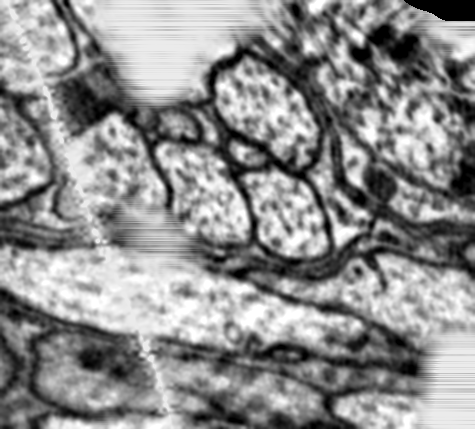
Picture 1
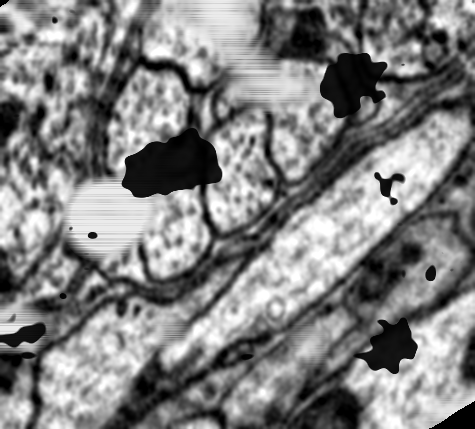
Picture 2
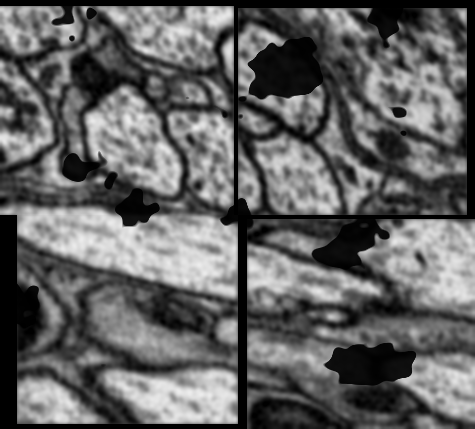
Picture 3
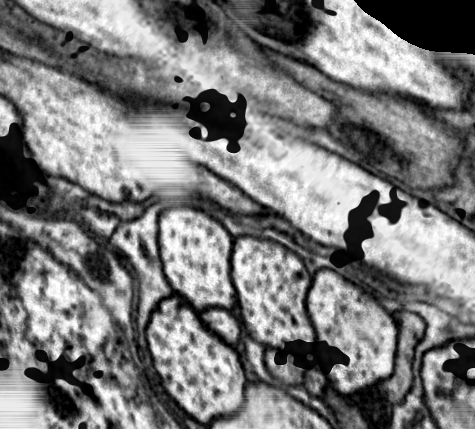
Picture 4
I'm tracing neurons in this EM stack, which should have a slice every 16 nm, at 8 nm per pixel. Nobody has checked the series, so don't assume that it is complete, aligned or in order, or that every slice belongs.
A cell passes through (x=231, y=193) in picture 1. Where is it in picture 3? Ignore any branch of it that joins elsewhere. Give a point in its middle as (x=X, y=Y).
(x=222, y=173)

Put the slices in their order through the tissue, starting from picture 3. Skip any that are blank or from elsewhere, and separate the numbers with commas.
3, 4, 2, 1

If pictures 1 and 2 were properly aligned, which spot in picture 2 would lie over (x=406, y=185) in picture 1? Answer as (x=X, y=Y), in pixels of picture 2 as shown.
(x=54, y=256)

